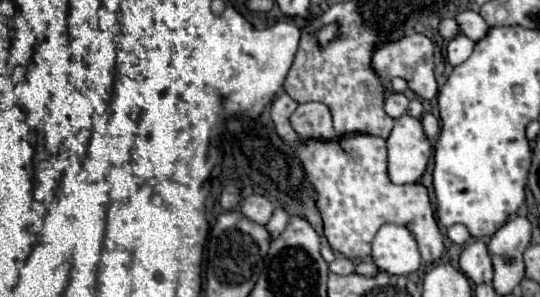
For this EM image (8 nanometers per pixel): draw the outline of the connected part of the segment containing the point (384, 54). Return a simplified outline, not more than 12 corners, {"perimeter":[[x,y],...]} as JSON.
{"perimeter":[[422,33],[378,43],[372,69],[436,97],[434,47]]}

